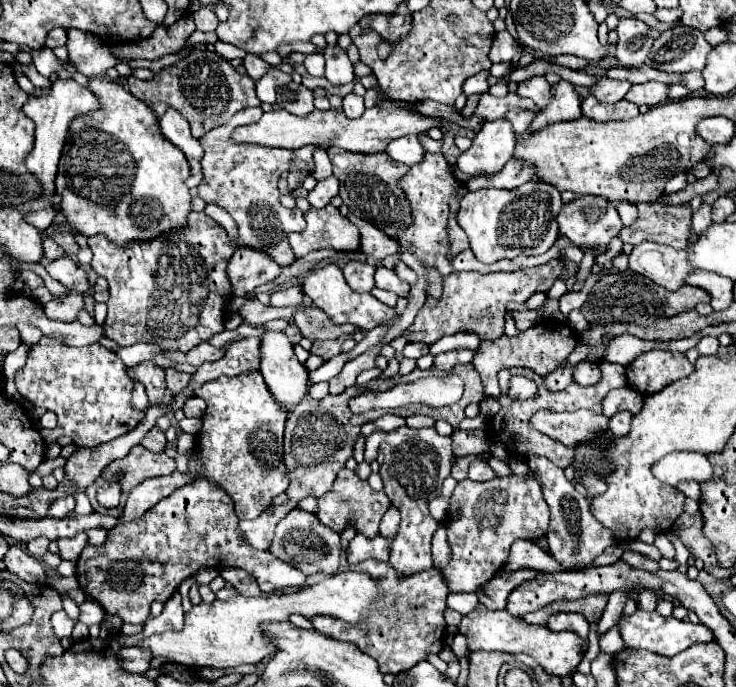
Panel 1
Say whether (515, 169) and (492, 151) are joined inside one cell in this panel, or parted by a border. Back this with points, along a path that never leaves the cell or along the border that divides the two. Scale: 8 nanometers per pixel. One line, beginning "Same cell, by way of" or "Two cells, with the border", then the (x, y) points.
Two cells, with the border (471, 177), (493, 177), (494, 174), (500, 173), (504, 169), (504, 166), (514, 156)

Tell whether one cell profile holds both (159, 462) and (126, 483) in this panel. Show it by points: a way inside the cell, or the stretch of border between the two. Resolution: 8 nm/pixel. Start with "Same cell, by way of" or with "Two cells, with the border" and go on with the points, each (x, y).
Same cell, by way of (141, 469)

